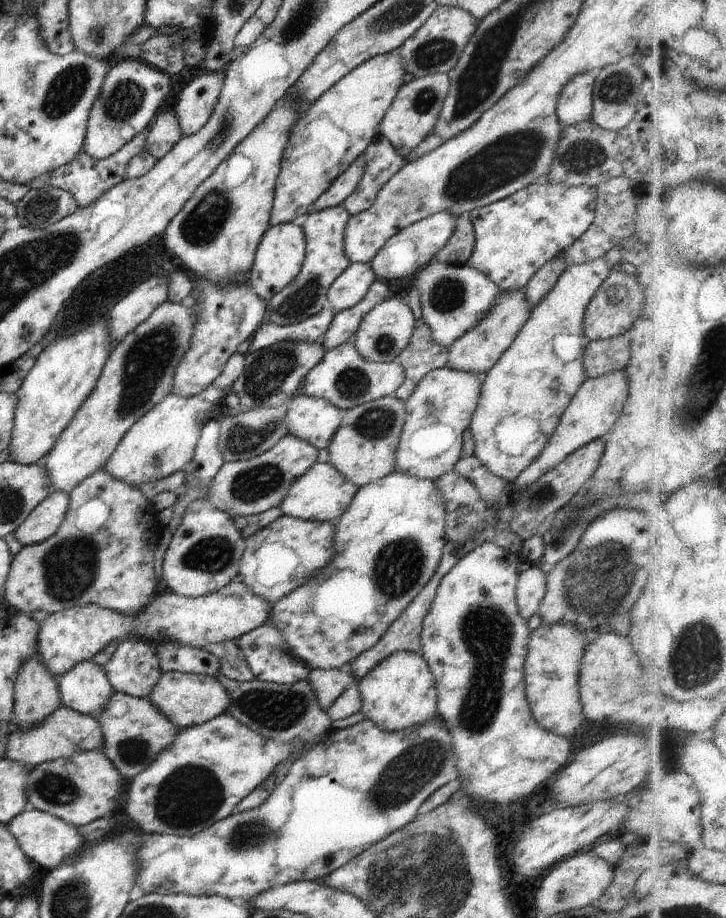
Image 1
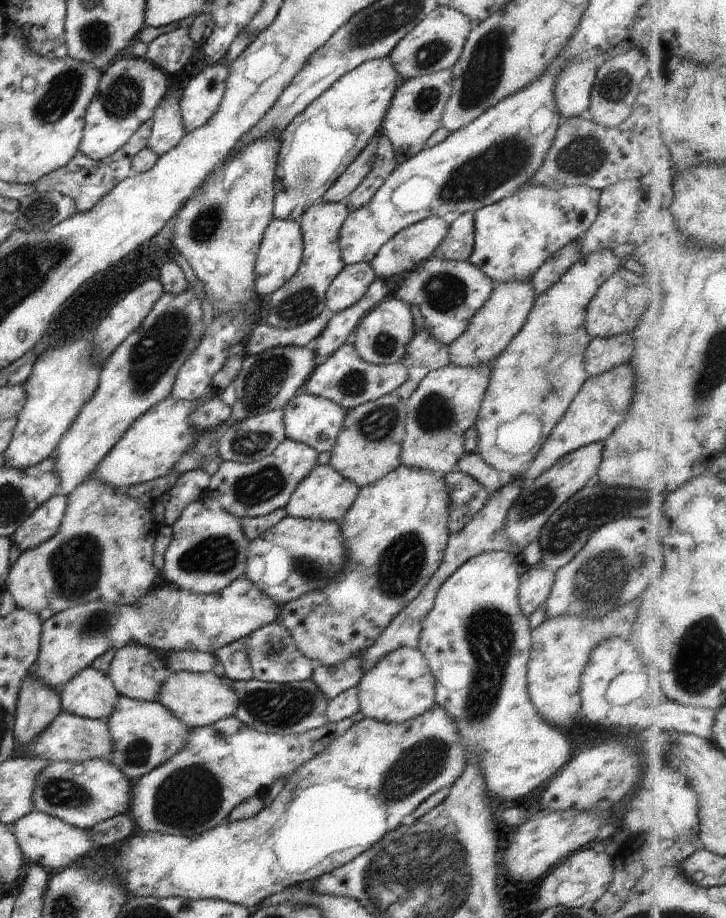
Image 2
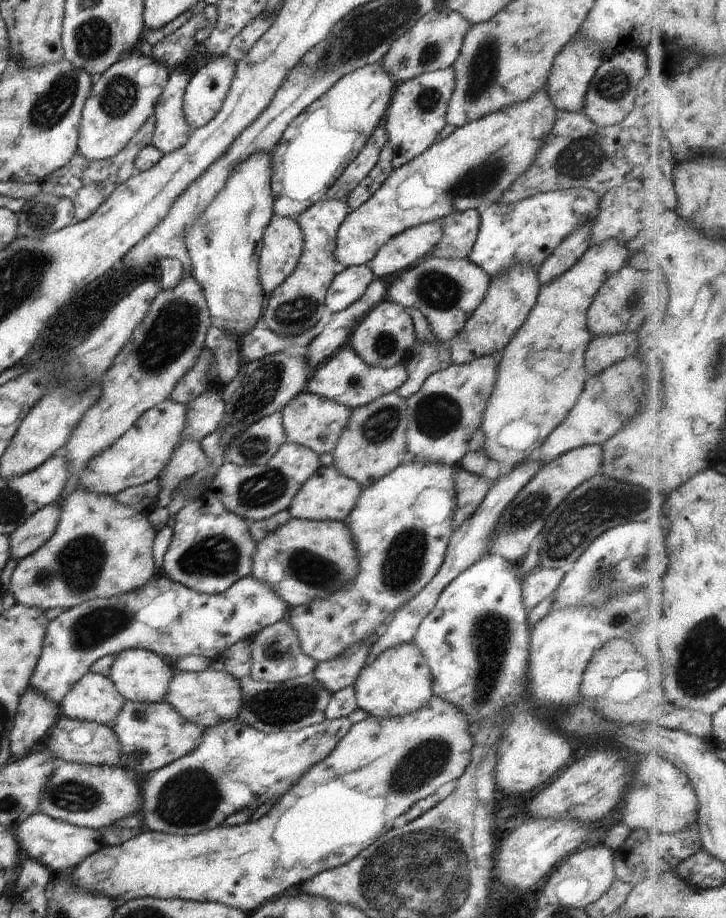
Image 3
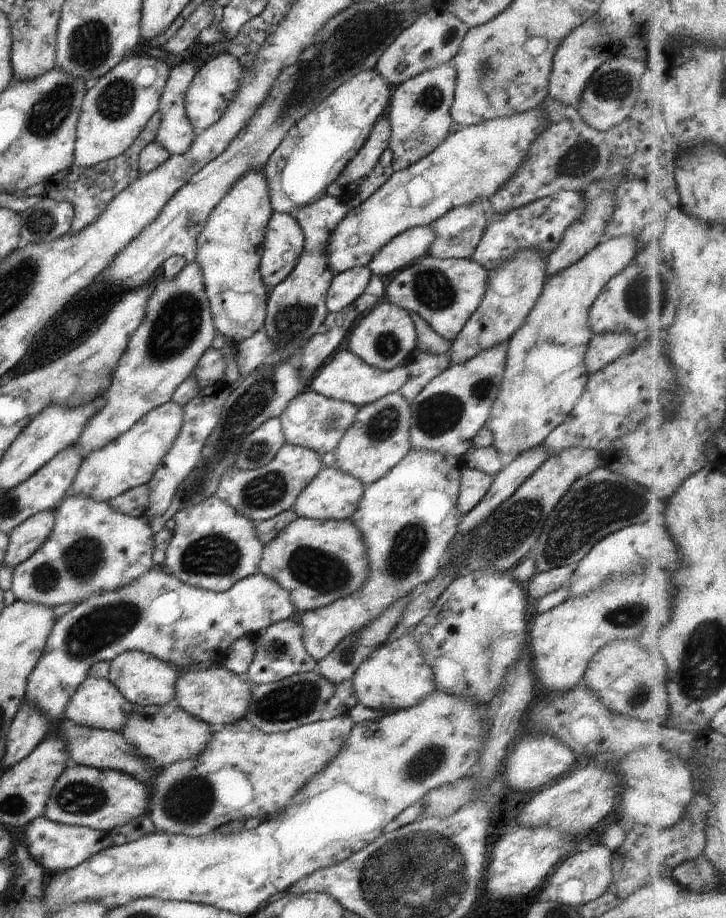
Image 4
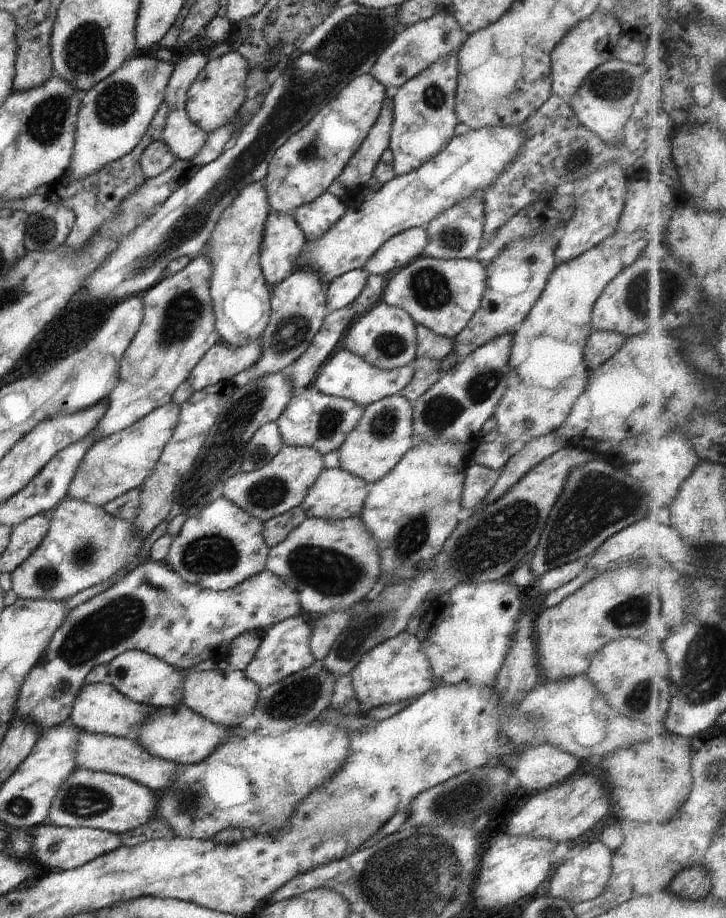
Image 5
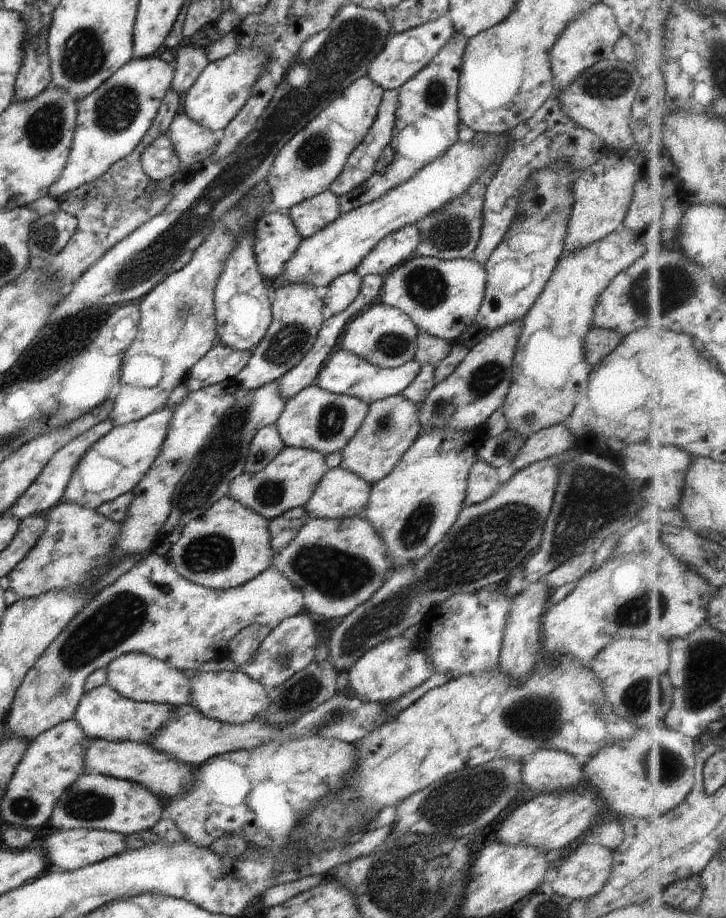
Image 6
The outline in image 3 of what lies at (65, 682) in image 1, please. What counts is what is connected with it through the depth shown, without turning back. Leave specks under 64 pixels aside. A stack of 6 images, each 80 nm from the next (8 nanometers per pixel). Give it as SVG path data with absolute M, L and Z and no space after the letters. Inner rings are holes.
M88 671L62 699L59 704L59 712L66 719L92 721L111 727L125 702L125 698L108 677Z

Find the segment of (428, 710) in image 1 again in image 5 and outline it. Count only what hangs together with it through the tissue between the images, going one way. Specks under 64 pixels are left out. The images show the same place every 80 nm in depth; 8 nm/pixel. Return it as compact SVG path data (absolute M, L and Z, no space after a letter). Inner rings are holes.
M405 630L364 653L349 675L356 699L368 708L418 698L435 684L432 667L421 650L421 642Z

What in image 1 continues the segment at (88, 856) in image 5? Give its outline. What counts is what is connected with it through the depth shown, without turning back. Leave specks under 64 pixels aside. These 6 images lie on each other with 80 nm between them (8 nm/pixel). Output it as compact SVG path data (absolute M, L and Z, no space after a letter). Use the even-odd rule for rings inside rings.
M29 808L22 814L16 815L6 828L14 835L20 850L32 861L35 867L55 869L62 860L70 854L81 851L87 842L78 832L77 827L64 822L61 818L50 813Z

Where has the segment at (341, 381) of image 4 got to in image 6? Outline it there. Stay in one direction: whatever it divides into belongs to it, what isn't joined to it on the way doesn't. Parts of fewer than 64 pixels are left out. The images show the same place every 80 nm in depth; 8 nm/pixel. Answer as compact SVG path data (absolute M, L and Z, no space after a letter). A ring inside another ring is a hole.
M337 347L326 359L324 366L318 373L316 385L331 393L353 396L370 405L373 402L400 394L412 384L418 376L421 364L414 360L399 367L381 369L363 358L348 352L346 349Z

